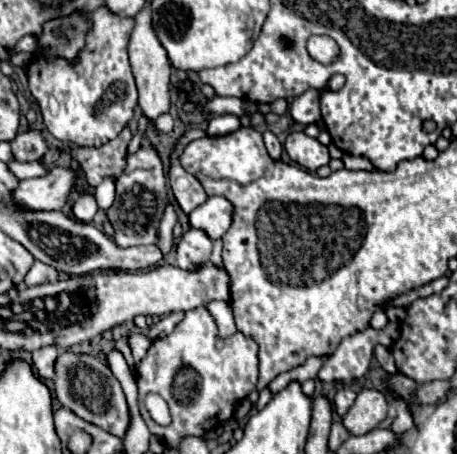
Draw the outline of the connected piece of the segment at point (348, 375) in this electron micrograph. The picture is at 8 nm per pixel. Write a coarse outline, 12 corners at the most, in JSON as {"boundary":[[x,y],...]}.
{"boundary":[[366,328],[344,338],[324,362],[322,382],[362,378],[378,344],[392,346],[400,330]]}

